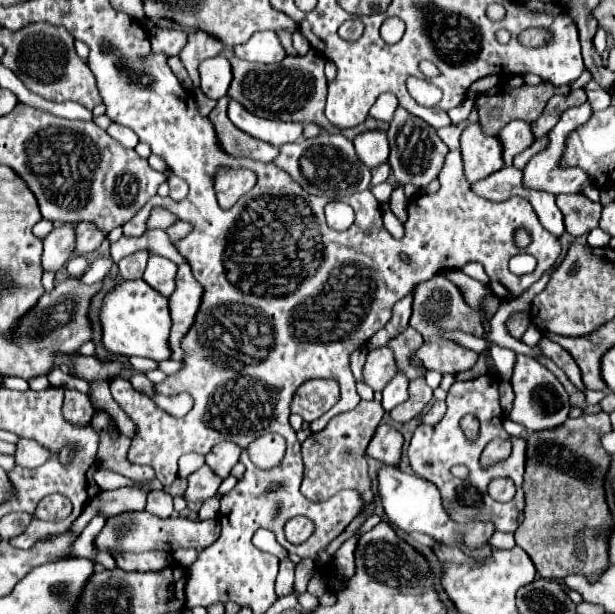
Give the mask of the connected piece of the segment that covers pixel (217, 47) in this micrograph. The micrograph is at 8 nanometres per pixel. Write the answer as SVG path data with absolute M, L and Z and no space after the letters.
M191 32L189 38L187 38L187 44L185 48L179 52L179 58L183 62L183 66L187 68L195 88L199 88L199 72L197 72L197 66L207 60L207 58L213 58L221 52L223 44L213 38L213 36L207 36L205 32Z

